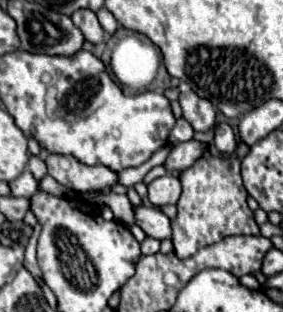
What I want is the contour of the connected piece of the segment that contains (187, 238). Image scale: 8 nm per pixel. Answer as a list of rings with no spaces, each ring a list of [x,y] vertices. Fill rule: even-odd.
[[[236,156],[200,158],[194,166],[180,172],[182,194],[178,200],[178,214],[171,221],[174,254],[184,260],[194,256],[200,248],[220,242],[226,236],[260,234],[260,228],[246,204],[248,192],[240,176],[240,160]]]

